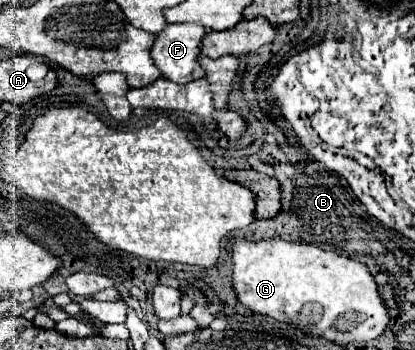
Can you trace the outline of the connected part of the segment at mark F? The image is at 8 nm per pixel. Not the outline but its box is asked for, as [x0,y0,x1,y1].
[151,23,207,83]

